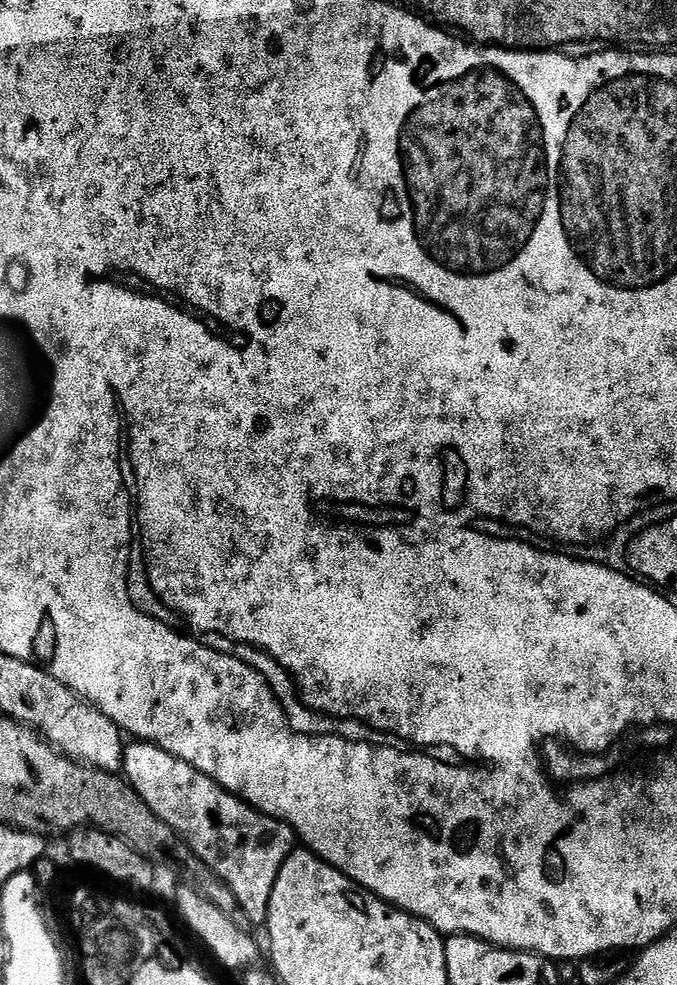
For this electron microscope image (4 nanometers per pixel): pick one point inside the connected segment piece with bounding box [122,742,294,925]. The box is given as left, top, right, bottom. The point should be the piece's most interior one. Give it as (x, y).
(239, 844)

